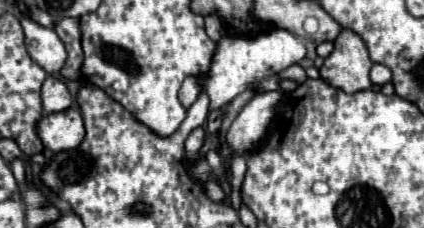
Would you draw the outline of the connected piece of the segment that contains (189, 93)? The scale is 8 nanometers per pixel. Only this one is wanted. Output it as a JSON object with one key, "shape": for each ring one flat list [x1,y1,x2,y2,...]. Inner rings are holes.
{"shape":[[187,77,179,89,179,101,181,101,181,105,183,105,185,109,187,109,187,107,191,107,191,105,193,105,193,101,197,99,197,95,199,95,197,77]]}

